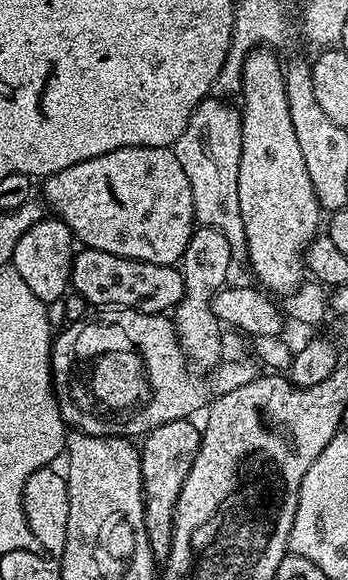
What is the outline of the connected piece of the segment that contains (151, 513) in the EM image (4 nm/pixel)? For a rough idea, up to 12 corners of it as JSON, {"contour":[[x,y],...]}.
{"contour":[[183,418],[143,439],[146,532],[157,559],[202,433]]}

